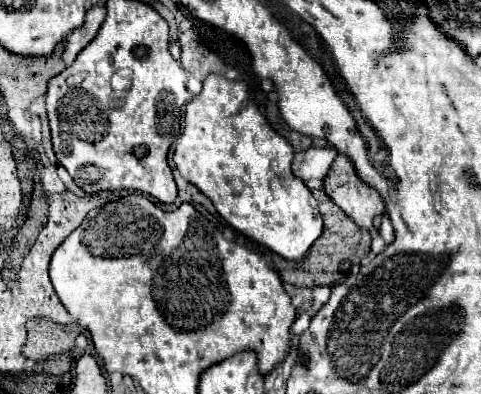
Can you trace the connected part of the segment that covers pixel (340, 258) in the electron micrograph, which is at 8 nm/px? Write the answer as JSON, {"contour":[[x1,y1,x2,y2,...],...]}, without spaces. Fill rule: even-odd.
{"contour":[[314,189,312,191,314,197,318,199,320,205,320,213,324,217,324,231,322,235,314,241,314,245,308,249,306,257,300,261,288,261,282,259,278,255,272,257,274,267,278,271,278,275,282,277,282,281,292,283,296,287,316,287,316,285,326,285,332,287,336,281,346,279,352,271,356,271,360,267,360,263,364,263,364,259,370,253,370,231,360,229,326,193,324,189]]}

